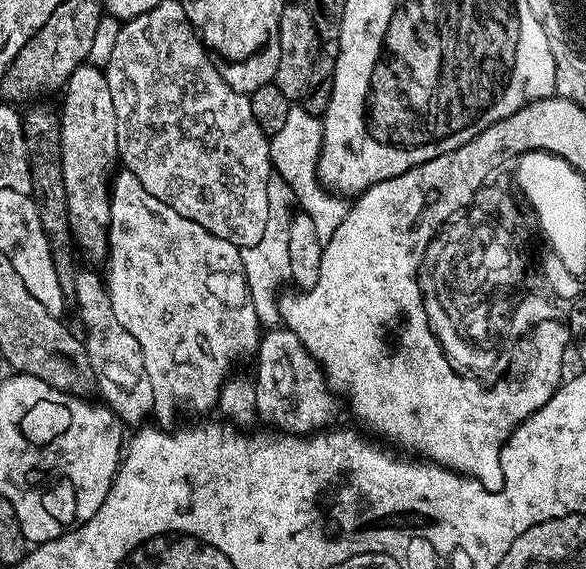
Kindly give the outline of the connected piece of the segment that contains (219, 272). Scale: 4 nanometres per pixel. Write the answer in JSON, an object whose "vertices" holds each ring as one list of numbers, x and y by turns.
{"vertices":[[125,170,119,172,110,184,110,261,104,271,104,283,112,302,112,314,116,314,120,326,140,342,144,370,148,370,148,382,152,382,153,419,158,419,155,421,159,425,170,426,174,420,174,404,187,404,194,412,206,412,217,405,234,359,245,352,257,353,258,315,252,306,238,245,206,232,204,226,176,214,172,206,148,194,148,190,140,186,136,174]]}

